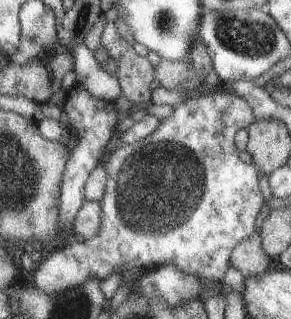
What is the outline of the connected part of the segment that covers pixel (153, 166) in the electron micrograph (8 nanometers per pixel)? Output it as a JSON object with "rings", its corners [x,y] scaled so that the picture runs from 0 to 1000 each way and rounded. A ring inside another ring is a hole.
{"rings":[[[746,279],[729,295],[698,295],[698,301],[684,295],[649,304],[639,320],[629,320],[595,342],[581,370],[546,376],[546,392],[526,408],[522,420],[512,420],[502,433],[474,445],[419,455],[412,464],[402,464],[395,476],[381,476],[381,483],[368,489],[361,514],[354,514],[364,564],[357,574],[354,614],[347,614],[347,624],[337,630],[344,655],[337,727],[326,727],[326,737],[313,740],[306,749],[261,746],[244,755],[227,755],[216,768],[196,774],[196,784],[182,790],[162,815],[137,821],[124,837],[124,850],[110,859],[103,878],[107,890],[134,903],[144,915],[168,918],[172,925],[213,922],[223,909],[282,890],[316,862],[347,884],[347,878],[381,856],[416,856],[426,843],[443,843],[447,837],[546,837],[557,831],[591,831],[625,859],[674,868],[691,881],[715,881],[735,890],[763,887],[770,859],[790,834],[784,812],[794,784],[835,752],[835,746],[856,743],[869,730],[876,683],[897,658],[904,633],[880,530],[859,514],[828,508],[818,495],[818,476],[804,464],[804,426],[811,414],[825,404],[856,398],[869,382],[873,373],[866,370],[863,339],[856,339],[828,307],[773,282]]]}

